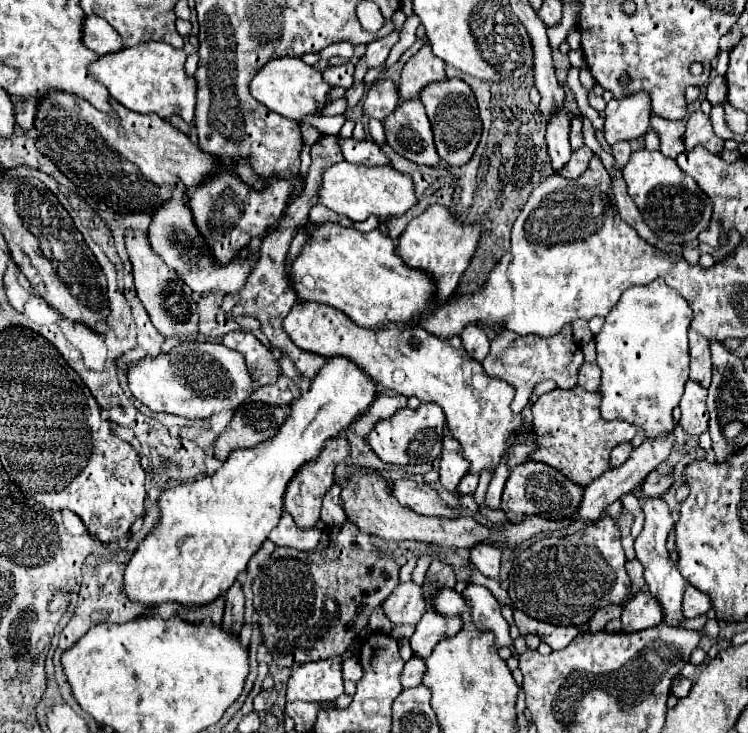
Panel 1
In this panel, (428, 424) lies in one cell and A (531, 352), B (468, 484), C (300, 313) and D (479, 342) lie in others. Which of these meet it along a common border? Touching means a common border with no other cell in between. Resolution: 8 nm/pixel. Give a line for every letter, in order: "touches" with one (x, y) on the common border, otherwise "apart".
A: apart
B: apart
C: touches (441, 410)
D: apart

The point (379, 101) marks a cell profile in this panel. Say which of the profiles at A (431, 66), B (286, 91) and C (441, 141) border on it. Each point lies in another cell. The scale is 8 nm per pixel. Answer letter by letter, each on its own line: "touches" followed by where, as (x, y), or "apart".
A: touches (398, 93)
B: apart
C: apart

